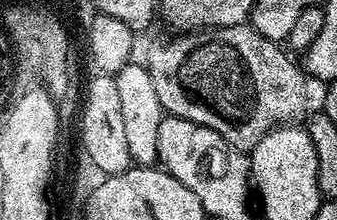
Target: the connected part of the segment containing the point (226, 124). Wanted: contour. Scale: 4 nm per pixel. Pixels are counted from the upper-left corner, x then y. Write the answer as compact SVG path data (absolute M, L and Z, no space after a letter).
M246 21L239 25L223 25L222 27L202 27L200 29L190 30L188 33L177 33L174 39L169 39L166 43L157 43L149 51L149 59L147 58L147 66L151 73L151 85L155 85L155 93L161 102L162 112L174 115L175 117L183 117L195 121L199 125L207 125L207 129L215 129L215 133L219 133L219 137L223 137L231 146L239 152L249 153L253 150L253 146L260 141L269 131L278 125L288 124L301 110L305 107L305 82L306 76L303 74L302 68L292 63L290 52L278 40L263 37L263 33L259 33L253 28L252 23Z

